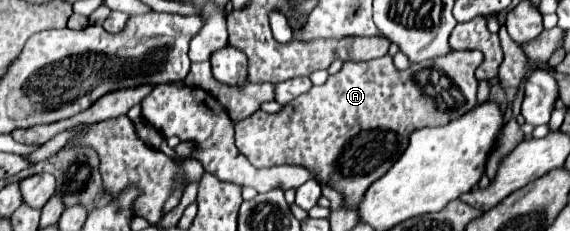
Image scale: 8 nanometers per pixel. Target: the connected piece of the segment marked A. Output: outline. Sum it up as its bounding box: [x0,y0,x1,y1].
[236,50,484,208]

